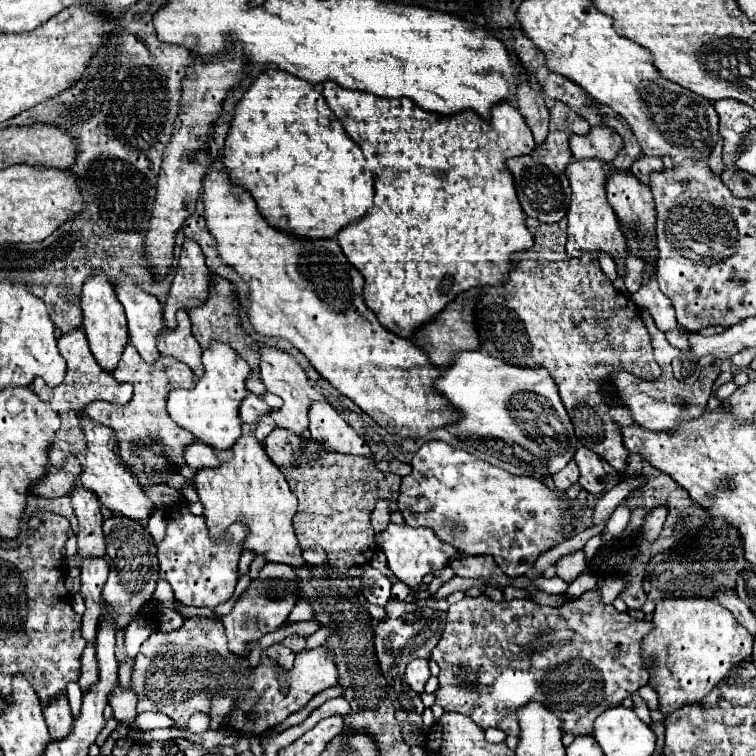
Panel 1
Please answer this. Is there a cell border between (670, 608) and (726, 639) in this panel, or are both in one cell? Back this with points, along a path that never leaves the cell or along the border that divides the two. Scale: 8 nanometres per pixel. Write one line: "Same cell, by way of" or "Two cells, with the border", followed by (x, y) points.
Same cell, by way of (723, 641)

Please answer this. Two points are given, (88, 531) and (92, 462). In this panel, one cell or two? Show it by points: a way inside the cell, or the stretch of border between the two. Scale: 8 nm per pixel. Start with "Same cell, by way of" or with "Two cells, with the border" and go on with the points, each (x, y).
Two cells, with the border (79, 483), (85, 489), (93, 491), (99, 498), (102, 506)

